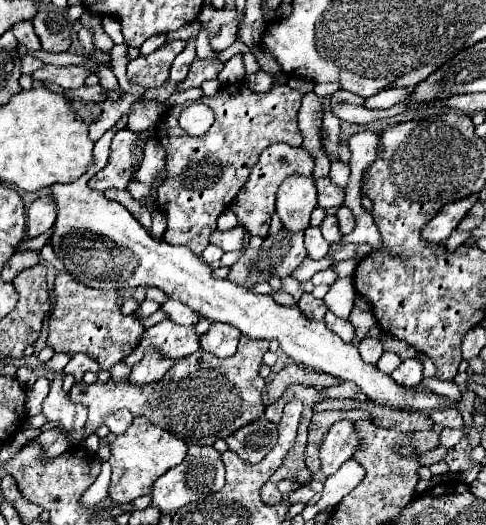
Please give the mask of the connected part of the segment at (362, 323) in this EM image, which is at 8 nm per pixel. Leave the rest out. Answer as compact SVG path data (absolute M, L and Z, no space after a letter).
M353 309L351 313L351 319L349 319L353 325L355 325L355 335L359 339L365 339L365 333L375 325L375 317L369 309Z

